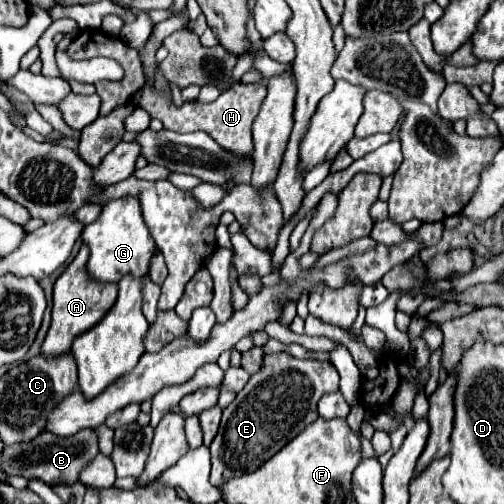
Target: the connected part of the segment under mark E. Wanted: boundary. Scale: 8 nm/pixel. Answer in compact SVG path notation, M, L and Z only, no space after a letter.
M288 352L264 356L258 372L254 372L248 384L238 392L234 402L224 408L220 430L210 444L212 452L212 486L220 486L226 478L252 472L292 436L300 434L310 422L318 418L316 404L326 392L340 390L340 374L330 362L298 360Z

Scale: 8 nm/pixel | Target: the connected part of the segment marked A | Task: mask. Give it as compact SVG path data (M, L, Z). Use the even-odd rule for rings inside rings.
M82 246L78 256L68 264L54 284L54 306L52 306L52 324L42 342L44 356L62 356L70 352L70 346L78 334L90 330L102 320L102 316L112 308L118 296L118 284L100 284L86 274L88 248Z

